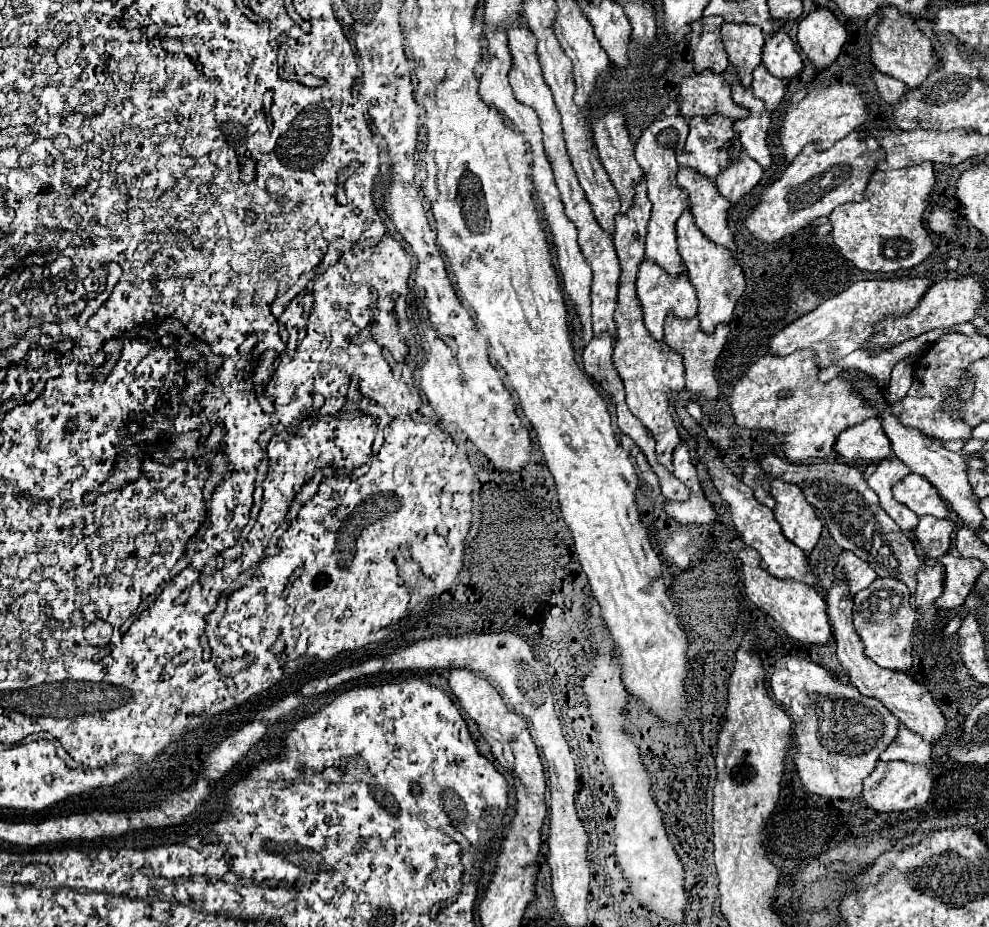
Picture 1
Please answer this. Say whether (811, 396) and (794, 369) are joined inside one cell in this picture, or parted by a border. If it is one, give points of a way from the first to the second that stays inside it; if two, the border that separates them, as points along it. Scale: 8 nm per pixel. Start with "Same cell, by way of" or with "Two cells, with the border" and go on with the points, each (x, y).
Same cell, by way of (801, 383)

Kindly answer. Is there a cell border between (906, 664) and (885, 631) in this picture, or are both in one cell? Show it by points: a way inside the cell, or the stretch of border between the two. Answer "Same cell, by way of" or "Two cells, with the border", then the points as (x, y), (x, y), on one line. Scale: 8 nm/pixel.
Same cell, by way of (885, 641)

